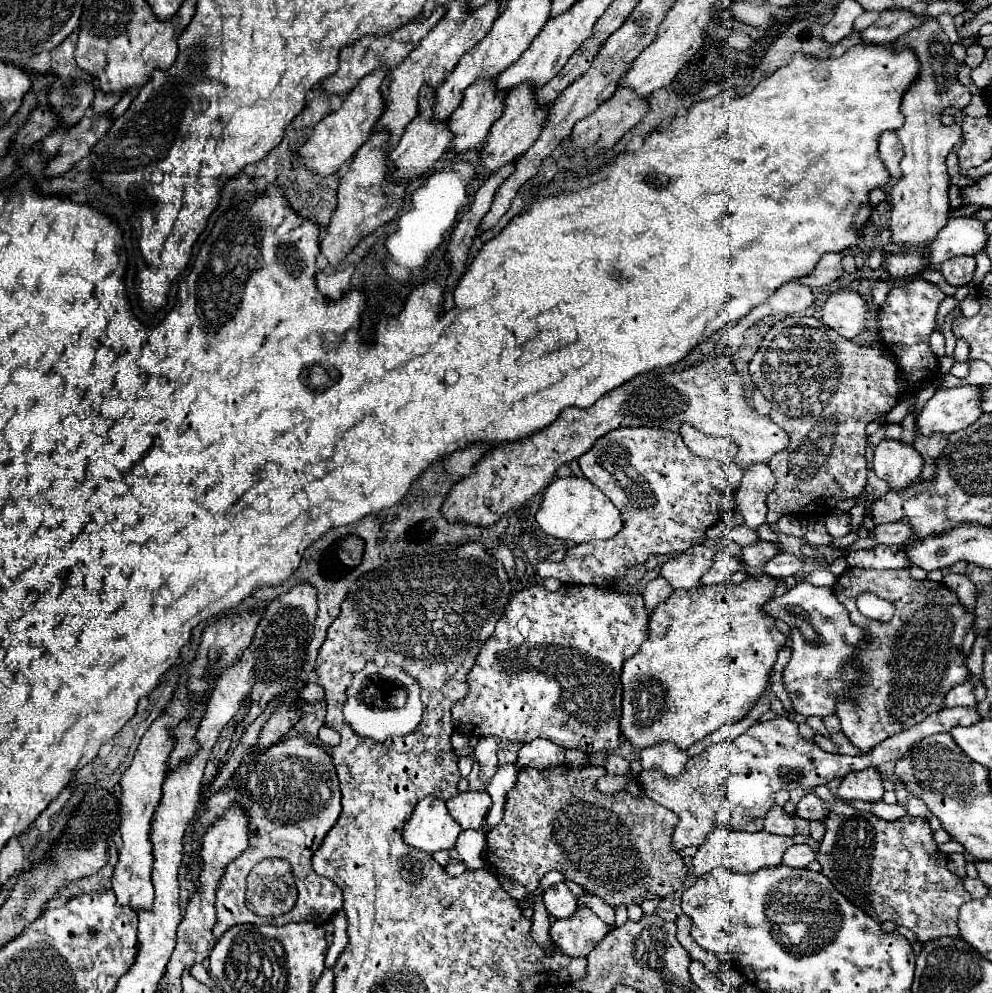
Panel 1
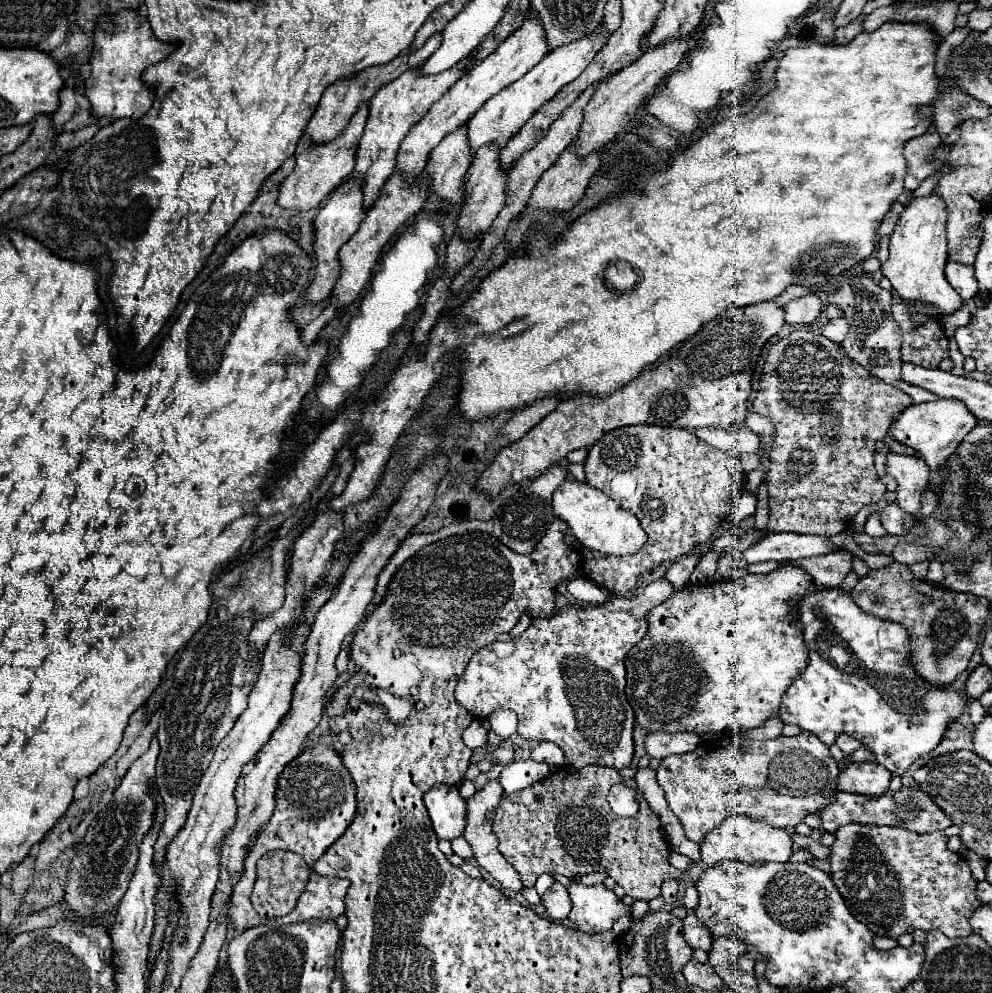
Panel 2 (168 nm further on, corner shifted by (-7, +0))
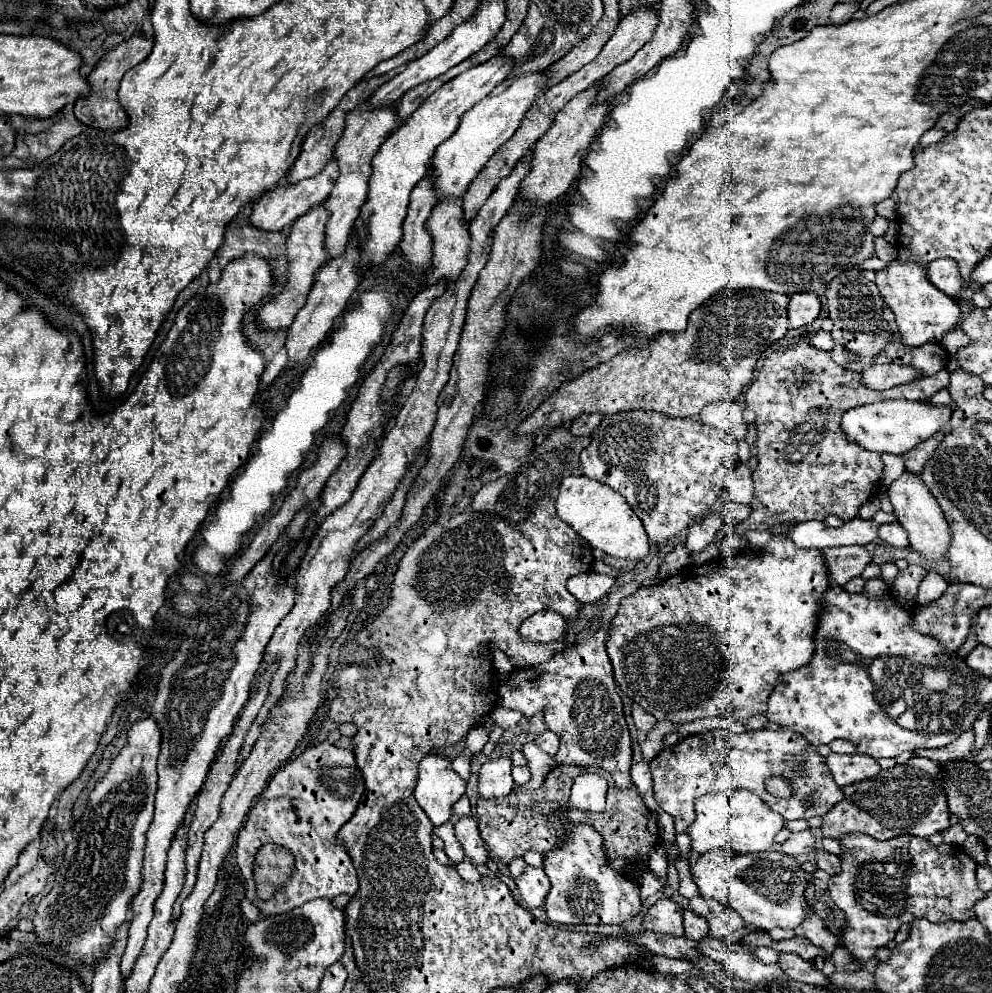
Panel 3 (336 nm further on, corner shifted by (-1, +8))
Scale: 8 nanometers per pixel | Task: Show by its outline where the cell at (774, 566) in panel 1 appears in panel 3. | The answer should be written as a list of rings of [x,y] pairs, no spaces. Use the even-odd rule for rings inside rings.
[[[861,545],[823,549],[823,557],[827,575],[837,585],[845,585],[849,579],[861,575],[865,565],[873,561],[873,553],[869,553]]]

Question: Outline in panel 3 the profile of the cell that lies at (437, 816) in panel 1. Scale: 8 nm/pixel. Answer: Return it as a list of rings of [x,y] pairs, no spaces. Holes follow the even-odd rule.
[[[431,755],[421,761],[415,799],[435,827],[447,823],[453,817],[453,805],[463,793],[465,781],[461,781],[451,769],[449,757]]]

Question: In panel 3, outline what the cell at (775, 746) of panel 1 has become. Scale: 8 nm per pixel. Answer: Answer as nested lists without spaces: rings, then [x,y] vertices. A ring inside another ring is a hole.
[[[785,727],[779,731],[745,731],[741,735],[725,729],[689,735],[677,745],[663,749],[651,761],[649,769],[653,775],[655,801],[673,817],[677,833],[683,833],[695,821],[695,799],[707,793],[749,789],[785,821],[825,815],[843,797],[841,787],[827,769],[825,757],[819,755],[815,745],[811,745],[801,733],[793,733]],[[771,777],[783,777],[785,781],[791,781],[791,797],[785,799],[771,795],[765,787],[765,781]]]

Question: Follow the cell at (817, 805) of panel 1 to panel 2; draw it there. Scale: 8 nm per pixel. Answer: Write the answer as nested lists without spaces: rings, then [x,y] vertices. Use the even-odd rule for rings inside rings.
[[[901,787],[899,791],[887,791],[879,797],[865,797],[859,793],[837,793],[835,803],[825,807],[825,811],[821,813],[821,827],[827,833],[835,833],[835,829],[849,823],[901,827],[913,833],[933,833],[953,825],[951,819],[935,805],[935,801],[927,793],[921,793],[919,787]]]

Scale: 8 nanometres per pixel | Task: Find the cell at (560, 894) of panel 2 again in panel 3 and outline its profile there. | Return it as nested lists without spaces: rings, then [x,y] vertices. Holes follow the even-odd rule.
[[[527,867],[527,871],[515,879],[519,893],[523,897],[523,901],[527,903],[527,907],[543,907],[545,899],[551,891],[551,881],[549,877],[545,877],[543,869],[535,869],[535,867]]]

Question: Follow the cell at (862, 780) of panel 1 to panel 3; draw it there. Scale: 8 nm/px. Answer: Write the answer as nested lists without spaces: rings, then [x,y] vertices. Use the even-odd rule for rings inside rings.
[[[831,753],[827,757],[827,767],[839,787],[871,779],[881,771],[879,763],[873,757],[863,753],[853,753],[853,755]]]

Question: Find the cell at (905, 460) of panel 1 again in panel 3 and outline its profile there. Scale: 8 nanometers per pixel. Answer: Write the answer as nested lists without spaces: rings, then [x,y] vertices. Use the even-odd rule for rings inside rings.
[[[903,471],[899,479],[895,479],[889,485],[889,501],[895,507],[897,521],[905,527],[909,535],[909,543],[913,549],[917,549],[925,559],[939,561],[945,555],[945,549],[949,547],[949,525],[941,513],[941,507],[929,493],[927,485],[921,483],[921,477],[911,471]]]

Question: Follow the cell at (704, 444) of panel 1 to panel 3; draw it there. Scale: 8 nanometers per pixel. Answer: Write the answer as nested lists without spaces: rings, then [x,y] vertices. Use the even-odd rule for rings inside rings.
[[[719,401],[719,403],[709,403],[701,415],[699,415],[703,425],[709,425],[713,429],[719,429],[723,433],[729,433],[735,439],[745,439],[747,435],[747,425],[743,421],[743,411],[739,403],[735,401]]]

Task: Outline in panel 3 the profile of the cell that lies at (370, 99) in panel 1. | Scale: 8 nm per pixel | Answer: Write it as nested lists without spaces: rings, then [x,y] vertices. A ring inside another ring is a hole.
[[[331,157],[325,167],[309,177],[309,179],[303,179],[299,183],[285,183],[285,185],[279,185],[271,191],[267,191],[251,209],[251,215],[249,215],[249,221],[255,225],[255,227],[261,227],[261,229],[267,229],[267,231],[281,231],[283,227],[287,227],[289,223],[293,223],[297,217],[301,217],[303,213],[307,213],[313,205],[325,201],[333,189],[333,183],[337,179],[337,161],[335,157]]]

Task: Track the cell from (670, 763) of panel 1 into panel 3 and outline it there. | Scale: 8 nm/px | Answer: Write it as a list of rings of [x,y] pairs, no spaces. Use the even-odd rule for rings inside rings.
[[[633,705],[633,721],[635,721],[635,727],[637,727],[639,731],[645,731],[645,733],[649,733],[649,731],[653,731],[653,729],[657,727],[655,717],[649,715],[649,713],[645,713],[645,711],[643,711],[641,707],[637,707],[637,705]]]

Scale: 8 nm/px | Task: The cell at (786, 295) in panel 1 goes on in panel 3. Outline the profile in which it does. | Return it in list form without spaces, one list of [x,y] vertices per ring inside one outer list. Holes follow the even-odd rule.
[[[795,293],[789,297],[789,327],[803,327],[807,323],[811,323],[817,315],[819,315],[821,303],[819,297],[815,293]]]

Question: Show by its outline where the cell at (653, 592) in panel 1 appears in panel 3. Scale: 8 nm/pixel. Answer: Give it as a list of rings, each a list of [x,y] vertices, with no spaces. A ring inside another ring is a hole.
[[[705,515],[699,523],[691,525],[685,541],[685,549],[689,551],[689,555],[701,553],[713,541],[715,531],[721,527],[721,523],[723,521],[719,515]]]

